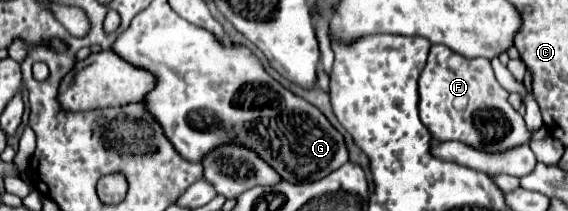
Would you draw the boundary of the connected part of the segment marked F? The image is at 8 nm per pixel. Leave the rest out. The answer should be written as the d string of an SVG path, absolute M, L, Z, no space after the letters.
M436 44L430 48L428 62L418 78L418 110L420 120L426 124L432 138L458 140L476 150L484 150L490 154L506 152L532 140L548 138L548 130L528 130L524 118L518 110L514 110L508 102L508 92L498 84L492 64L486 58L464 58L444 44Z

